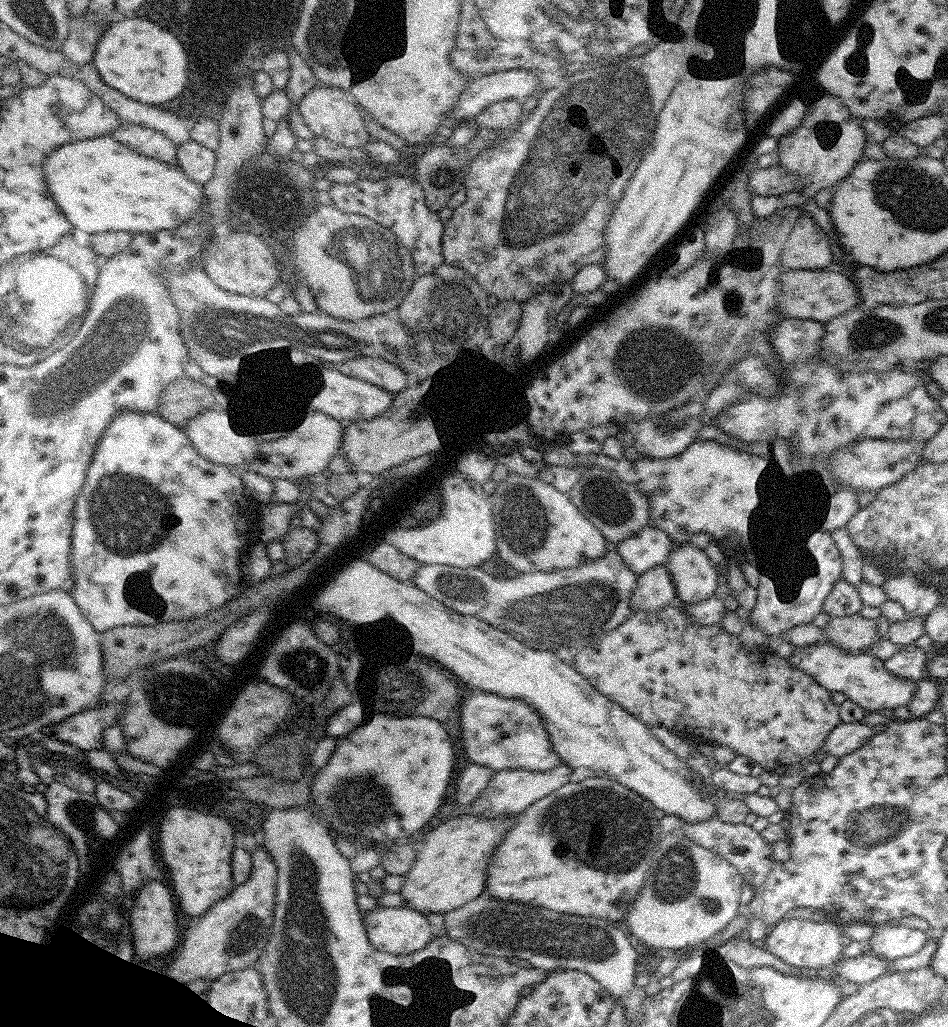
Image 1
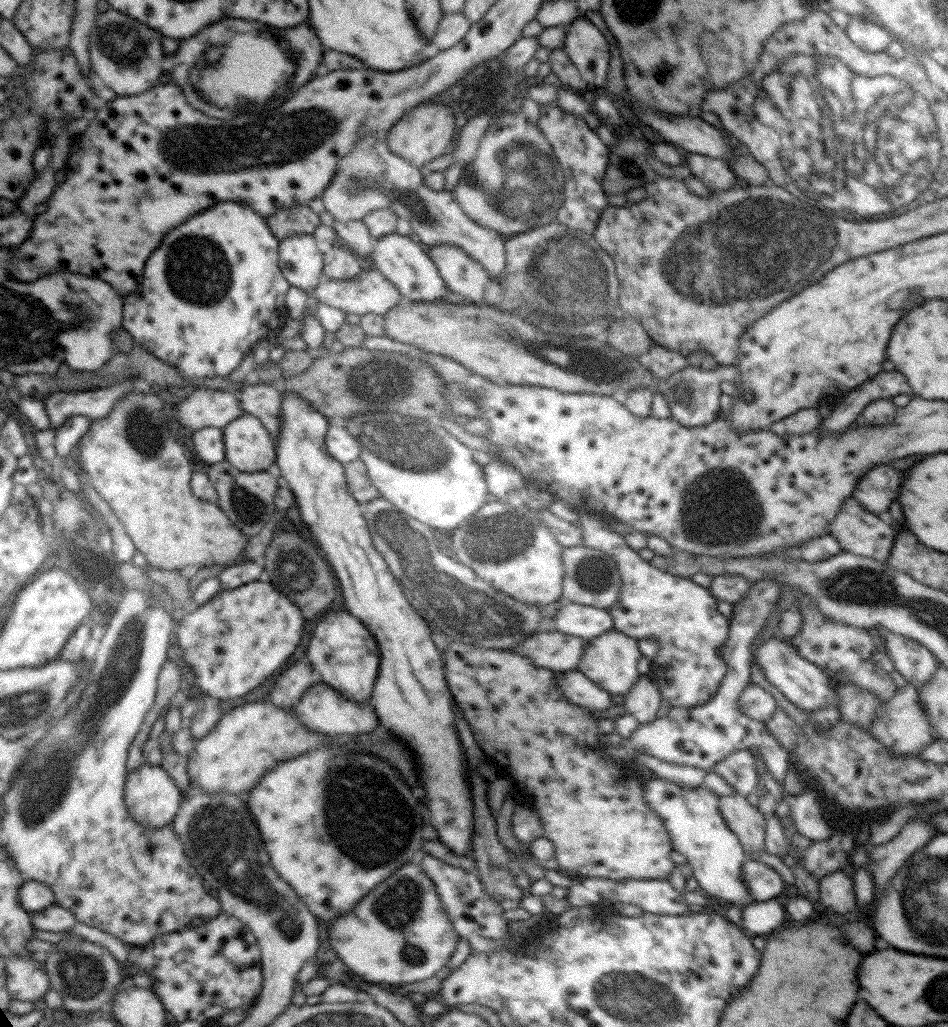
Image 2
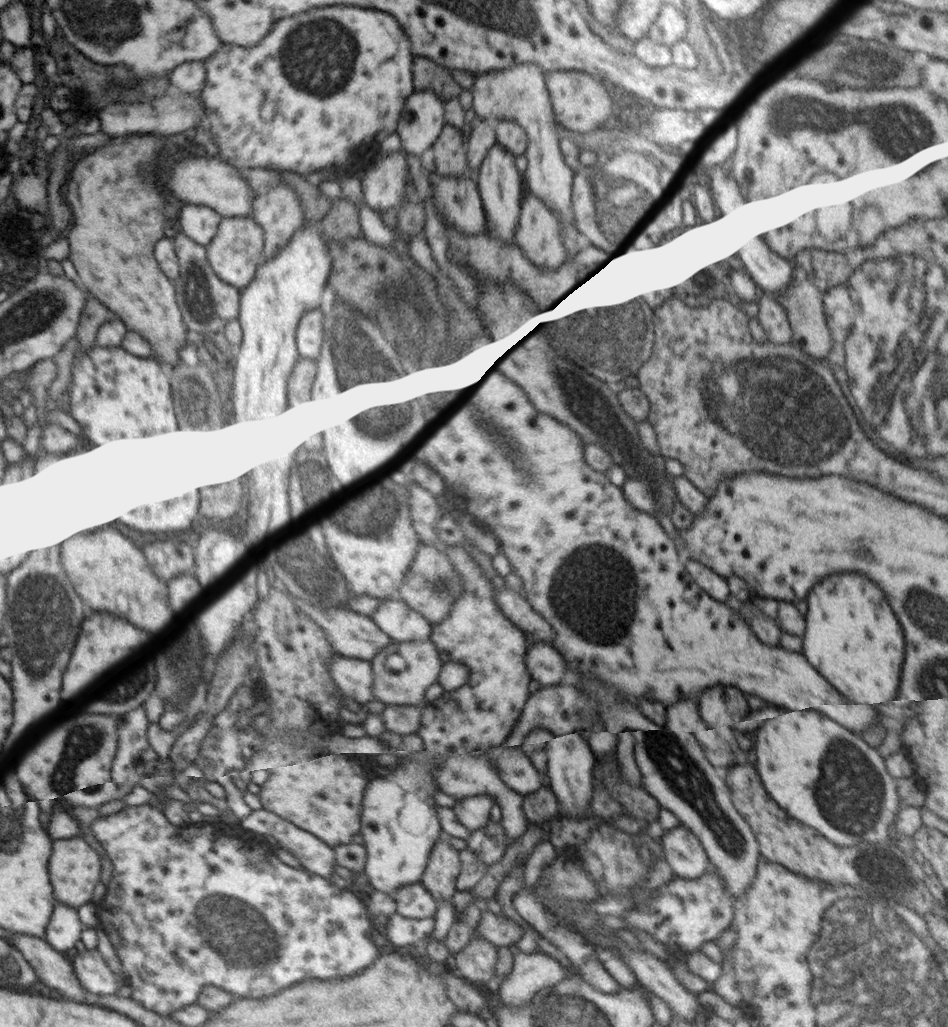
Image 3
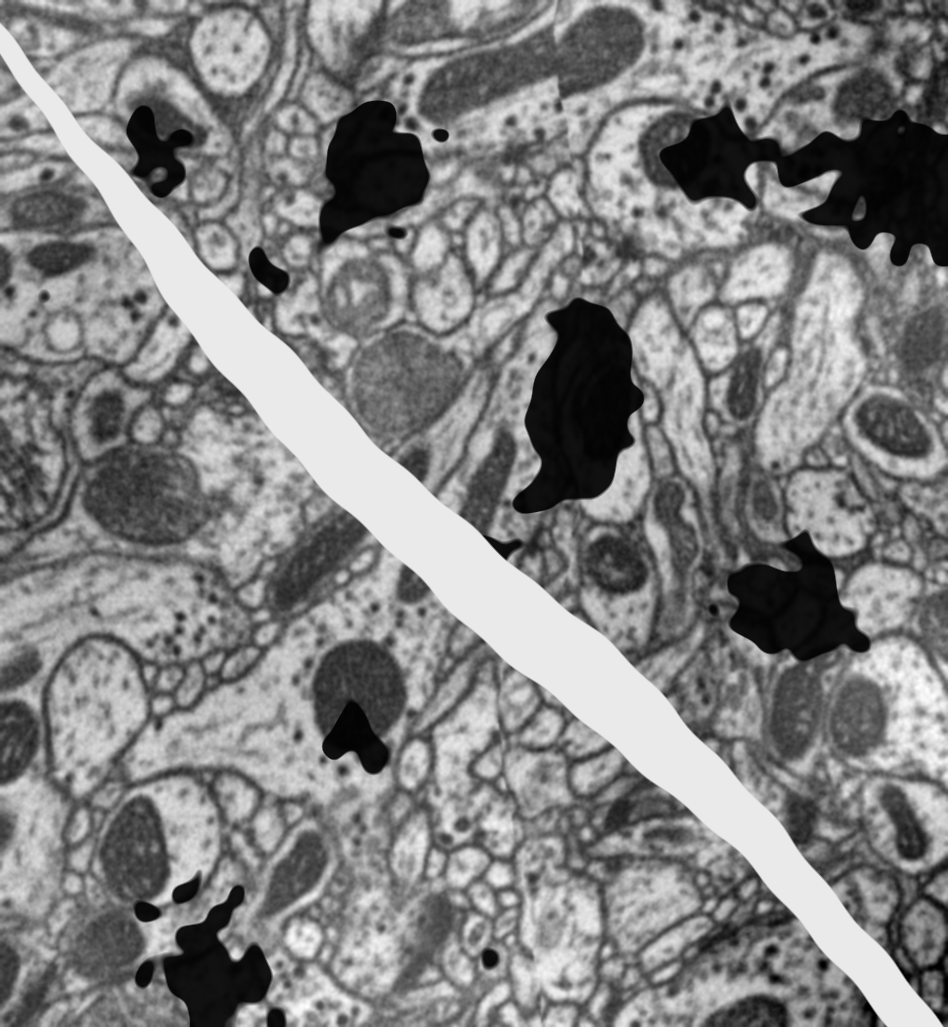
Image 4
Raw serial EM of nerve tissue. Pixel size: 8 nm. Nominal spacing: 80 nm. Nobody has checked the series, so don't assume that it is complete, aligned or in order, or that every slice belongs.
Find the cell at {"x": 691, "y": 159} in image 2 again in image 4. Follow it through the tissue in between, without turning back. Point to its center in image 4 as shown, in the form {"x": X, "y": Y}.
{"x": 146, "y": 430}

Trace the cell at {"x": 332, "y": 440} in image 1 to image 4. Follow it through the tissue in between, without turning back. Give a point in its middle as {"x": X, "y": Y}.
{"x": 509, "y": 274}

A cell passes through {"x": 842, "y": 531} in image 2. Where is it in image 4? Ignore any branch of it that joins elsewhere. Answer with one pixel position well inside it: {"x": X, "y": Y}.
{"x": 267, "y": 830}

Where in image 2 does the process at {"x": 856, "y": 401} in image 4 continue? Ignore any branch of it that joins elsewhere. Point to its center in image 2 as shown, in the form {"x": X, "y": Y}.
{"x": 64, "y": 816}

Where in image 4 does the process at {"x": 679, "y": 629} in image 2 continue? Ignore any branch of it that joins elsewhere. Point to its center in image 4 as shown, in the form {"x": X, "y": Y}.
{"x": 463, "y": 811}

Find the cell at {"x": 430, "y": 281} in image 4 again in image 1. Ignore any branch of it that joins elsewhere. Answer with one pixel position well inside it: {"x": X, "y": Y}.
{"x": 382, "y": 373}

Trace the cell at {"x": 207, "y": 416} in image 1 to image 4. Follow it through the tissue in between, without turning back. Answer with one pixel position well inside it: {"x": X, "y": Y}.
{"x": 569, "y": 191}

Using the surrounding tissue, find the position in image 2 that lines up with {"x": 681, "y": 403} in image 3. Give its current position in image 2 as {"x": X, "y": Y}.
{"x": 674, "y": 306}

